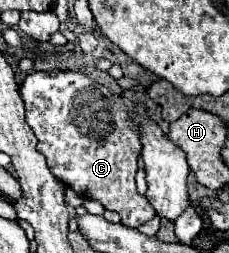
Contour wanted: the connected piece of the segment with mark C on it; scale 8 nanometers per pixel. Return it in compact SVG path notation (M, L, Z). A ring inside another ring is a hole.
M78 71L28 73L20 97L26 105L28 125L38 137L38 151L62 183L86 199L100 201L104 209L120 213L122 223L128 227L138 227L156 215L148 199L136 191L134 179L142 143L138 125L132 119L134 103L130 99L112 93Z

